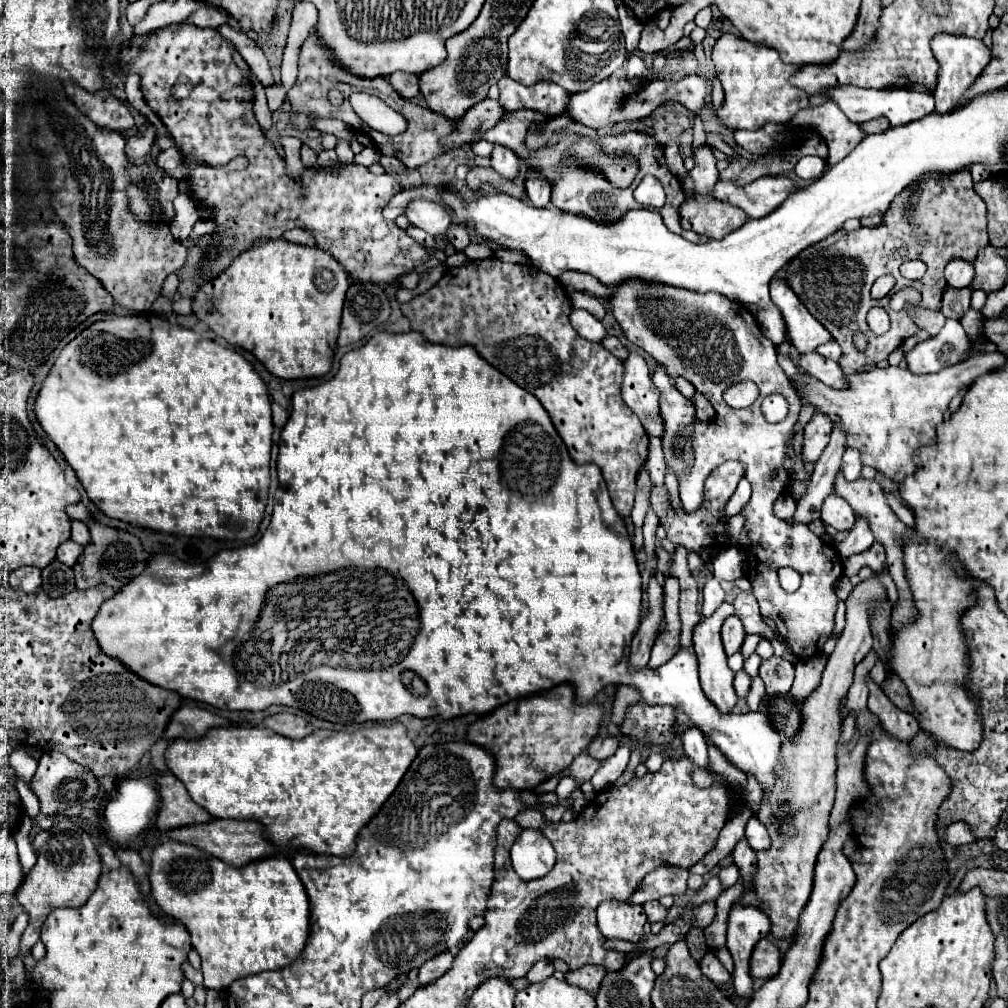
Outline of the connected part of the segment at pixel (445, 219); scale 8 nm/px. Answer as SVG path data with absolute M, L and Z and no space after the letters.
M411 200L405 210L407 220L431 236L443 236L451 224L451 216L433 200Z

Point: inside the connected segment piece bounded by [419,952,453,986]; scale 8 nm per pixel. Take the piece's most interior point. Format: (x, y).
(432, 969)

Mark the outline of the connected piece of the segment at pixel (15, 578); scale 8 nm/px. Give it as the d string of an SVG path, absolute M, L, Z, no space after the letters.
M19 568L17 572L11 574L9 582L13 584L13 588L21 590L21 592L35 592L41 586L41 570L37 568Z

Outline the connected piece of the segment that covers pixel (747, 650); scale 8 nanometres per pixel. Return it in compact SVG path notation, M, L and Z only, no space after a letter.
M747 634L747 638L745 638L745 642L743 642L743 648L741 648L741 654L747 658L747 656L751 656L753 652L755 652L755 648L757 648L757 644L763 640L763 636L759 636L759 634Z

